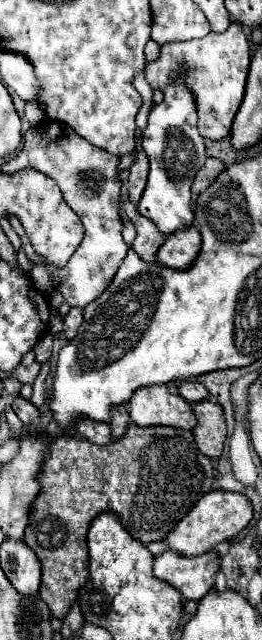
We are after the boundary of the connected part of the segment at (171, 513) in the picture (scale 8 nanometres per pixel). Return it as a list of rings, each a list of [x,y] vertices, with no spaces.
[[[131,423],[121,439],[107,445],[95,445],[77,435],[61,435],[49,445],[45,463],[37,477],[41,491],[35,497],[29,523],[25,529],[25,543],[33,549],[41,561],[41,589],[39,595],[57,619],[63,619],[77,597],[79,587],[87,581],[89,553],[87,553],[87,529],[91,521],[103,513],[113,511],[119,515],[123,527],[141,543],[163,541],[173,525],[185,517],[185,513],[199,501],[201,495],[211,491],[215,481],[215,467],[209,457],[197,451],[191,431],[175,427],[139,427]]]

